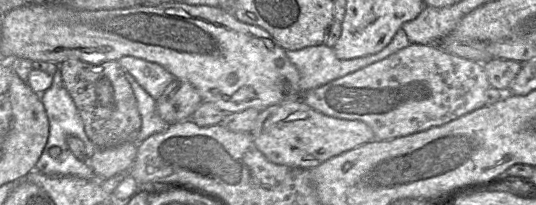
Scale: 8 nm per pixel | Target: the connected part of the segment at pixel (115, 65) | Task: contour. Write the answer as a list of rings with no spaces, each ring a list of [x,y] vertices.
[[[67,59],[59,65],[59,71],[64,87],[83,120],[86,135],[98,148],[137,143],[141,117],[132,88],[118,61],[92,64],[79,59]]]

